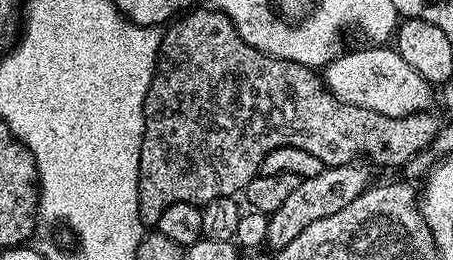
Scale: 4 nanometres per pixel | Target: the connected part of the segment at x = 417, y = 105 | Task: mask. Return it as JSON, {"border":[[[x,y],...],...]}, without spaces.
{"border":[[[364,45],[361,51],[348,51],[337,54],[323,68],[324,86],[334,97],[350,105],[361,106],[388,117],[400,118],[410,114],[427,112],[434,103],[434,87],[428,83],[391,46]]]}

